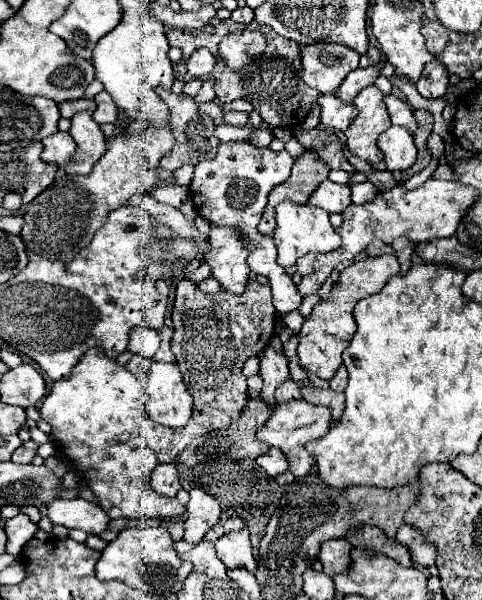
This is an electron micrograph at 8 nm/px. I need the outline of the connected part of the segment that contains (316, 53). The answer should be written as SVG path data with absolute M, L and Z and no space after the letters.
M309 44L301 48L303 82L321 94L335 92L345 76L359 68L359 54L339 44Z

